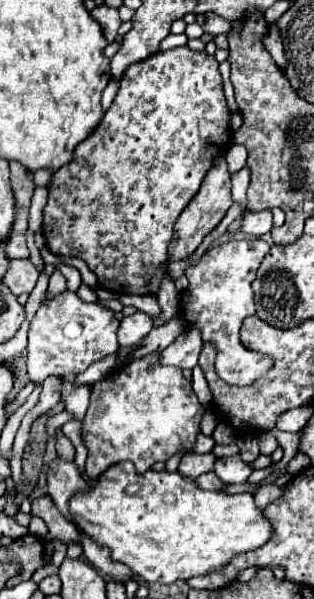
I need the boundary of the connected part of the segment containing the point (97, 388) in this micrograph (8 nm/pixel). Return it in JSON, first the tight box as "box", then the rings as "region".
{"box":[84,354,204,478],"region":[[[148,354],[140,360],[134,360],[130,366],[122,366],[104,380],[96,382],[90,394],[90,406],[84,418],[84,442],[88,446],[86,474],[88,478],[98,478],[108,466],[122,460],[134,462],[138,472],[146,472],[154,462],[166,462],[170,456],[182,448],[192,450],[196,434],[200,432],[200,420],[204,414],[202,404],[192,390],[192,384],[182,376],[180,368],[162,366],[158,354]]]}

